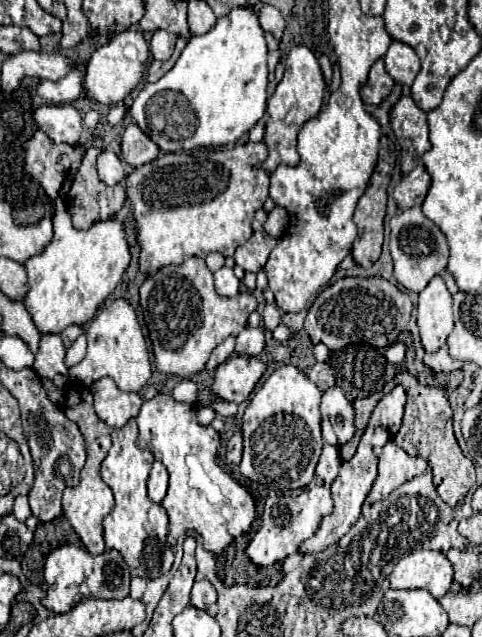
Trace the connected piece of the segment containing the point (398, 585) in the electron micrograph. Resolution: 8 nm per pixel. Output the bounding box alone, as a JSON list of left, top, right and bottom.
[389,549,453,599]

